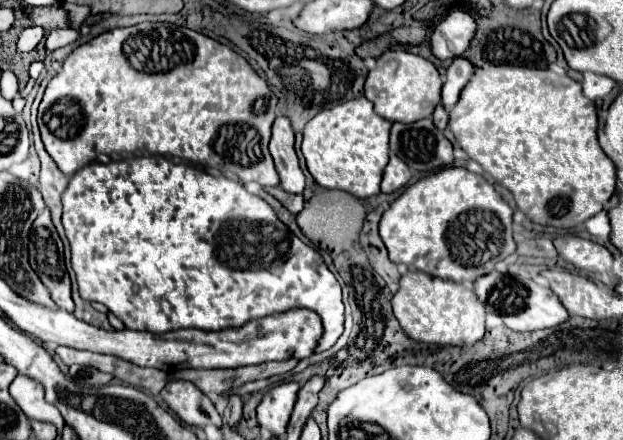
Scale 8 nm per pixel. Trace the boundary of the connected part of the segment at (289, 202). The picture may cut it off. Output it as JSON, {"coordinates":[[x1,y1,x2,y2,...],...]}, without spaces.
{"coordinates":[[273,186,273,188,263,188,265,192,269,192,271,196,275,196,291,214,299,214,303,210,303,196,301,194,289,194,285,192,283,188,279,186]]}

